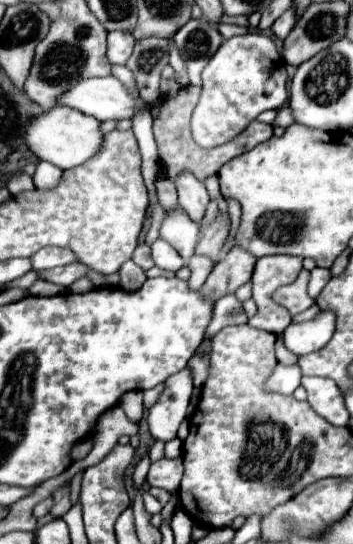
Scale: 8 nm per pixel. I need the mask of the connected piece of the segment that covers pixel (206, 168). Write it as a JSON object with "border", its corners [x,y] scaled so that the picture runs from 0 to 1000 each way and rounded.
{"border":[[[533,156],[533,160],[510,164],[499,178],[470,182],[465,193],[453,197],[453,208],[436,215],[436,252],[442,252],[442,263],[448,263],[448,289],[453,289],[459,314],[482,333],[493,333],[516,314],[538,314],[561,333],[584,333],[589,325],[612,322],[640,296],[720,274],[742,259],[771,252],[771,230],[714,222],[714,230],[703,230],[703,237],[691,244],[680,244],[674,252],[663,252],[657,259],[646,259],[623,270],[601,270],[601,274],[567,270],[550,259],[544,241],[538,241],[538,215],[544,215],[544,204],[550,204],[561,182],[567,182],[567,160]]]}

